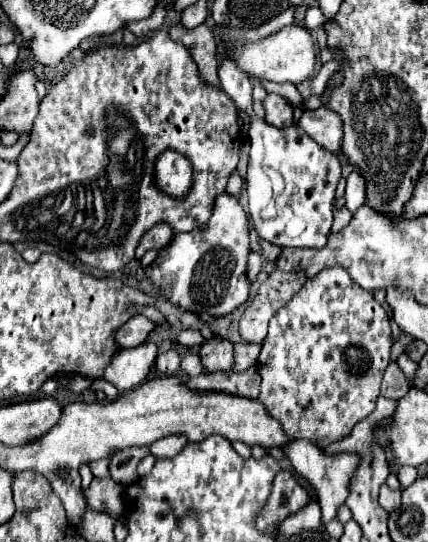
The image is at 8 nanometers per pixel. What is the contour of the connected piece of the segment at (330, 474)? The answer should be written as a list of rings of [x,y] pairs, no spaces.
[[[297,439],[297,441],[289,441],[287,445],[281,447],[285,457],[291,461],[291,465],[295,467],[295,471],[305,477],[317,491],[317,501],[321,505],[323,511],[323,521],[331,521],[337,513],[337,507],[345,503],[347,499],[347,483],[357,467],[357,457],[353,457],[351,453],[337,453],[337,455],[323,455],[323,451],[305,439]]]

